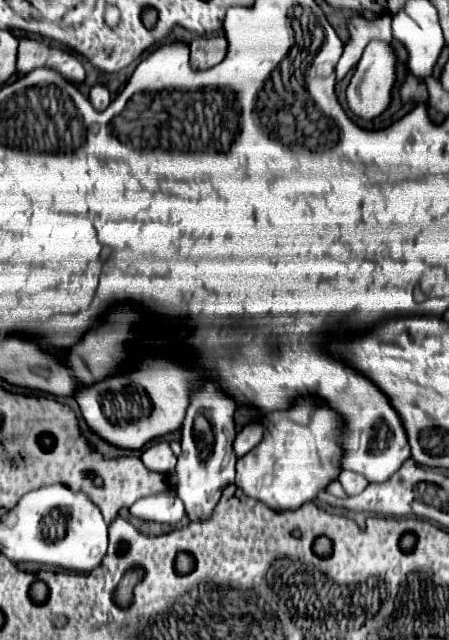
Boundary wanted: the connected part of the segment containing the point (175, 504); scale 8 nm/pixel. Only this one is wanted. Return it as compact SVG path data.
M175 489L142 498L129 511L136 518L159 524L177 524L185 516L184 504Z

